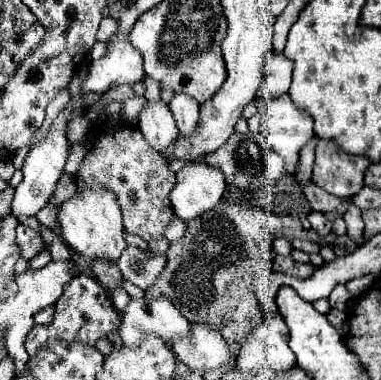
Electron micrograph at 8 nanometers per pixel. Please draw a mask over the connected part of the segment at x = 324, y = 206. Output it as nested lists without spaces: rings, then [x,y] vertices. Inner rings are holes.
[[[311,181],[307,183],[307,187],[303,189],[303,193],[305,193],[305,197],[307,197],[309,205],[311,205],[311,211],[317,211],[317,213],[325,213],[329,207],[339,205],[339,203],[345,201],[345,199],[337,199],[335,195],[329,195],[329,193],[323,191],[321,187],[313,185]],[[329,201],[331,201],[331,203],[329,203]]]

